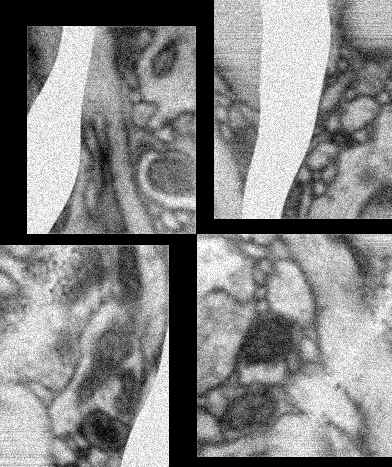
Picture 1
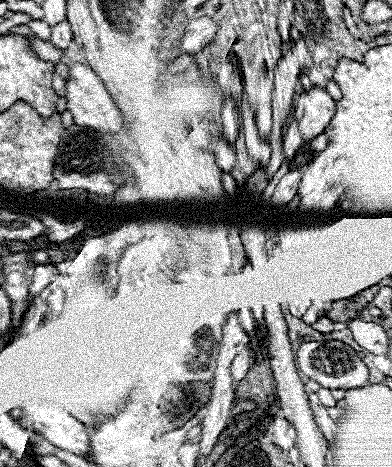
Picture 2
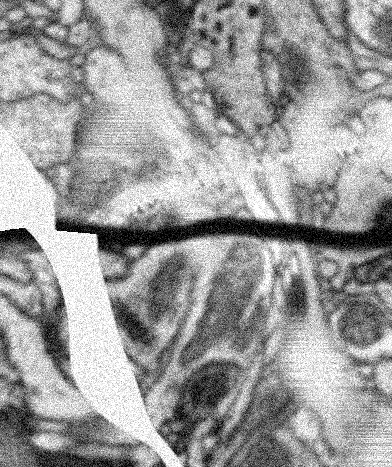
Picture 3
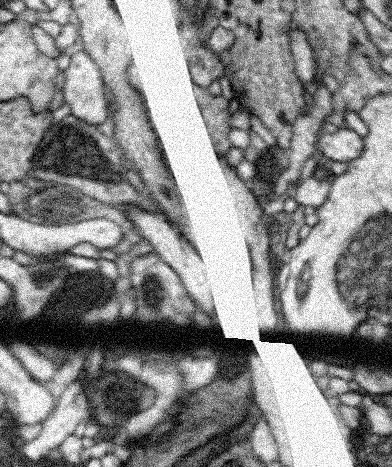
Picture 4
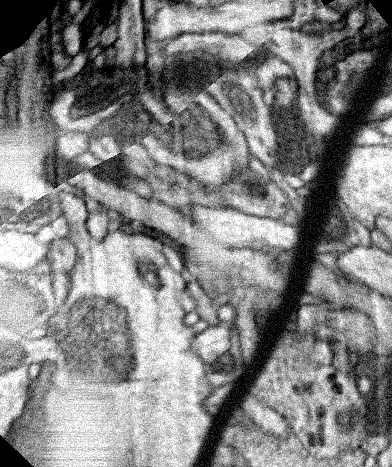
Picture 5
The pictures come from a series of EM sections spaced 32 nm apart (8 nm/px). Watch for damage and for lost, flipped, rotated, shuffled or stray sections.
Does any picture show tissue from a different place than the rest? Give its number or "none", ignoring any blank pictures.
none

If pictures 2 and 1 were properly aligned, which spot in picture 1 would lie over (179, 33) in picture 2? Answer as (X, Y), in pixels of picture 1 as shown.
(382, 266)

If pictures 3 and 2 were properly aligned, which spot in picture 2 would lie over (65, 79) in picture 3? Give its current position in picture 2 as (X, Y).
(47, 88)

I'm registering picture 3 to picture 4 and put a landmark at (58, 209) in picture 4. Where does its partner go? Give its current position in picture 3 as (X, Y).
(97, 188)

